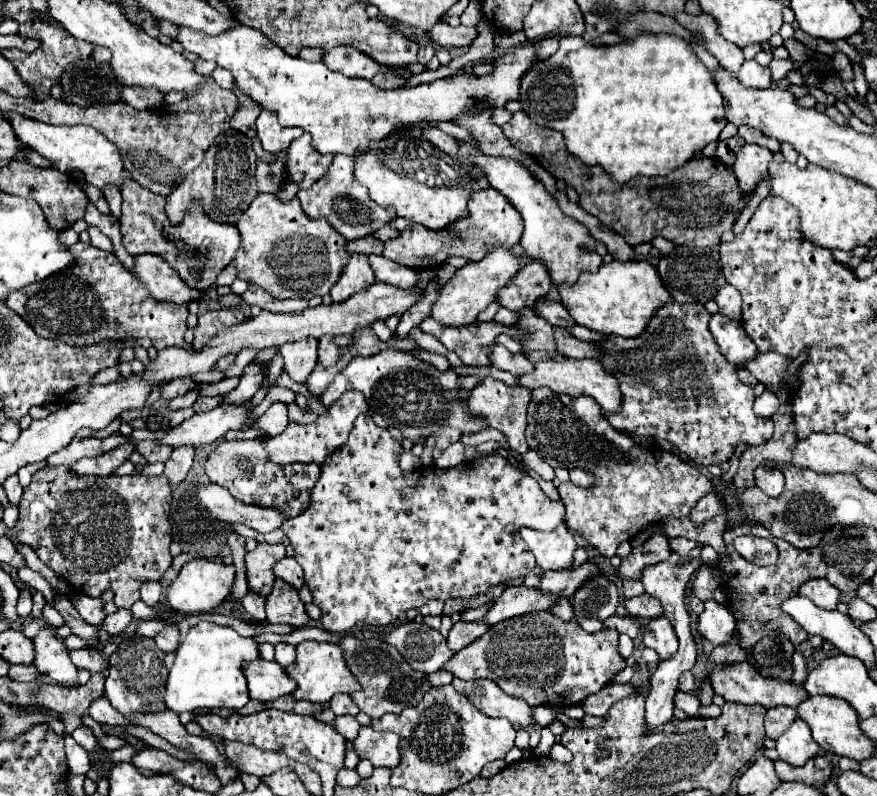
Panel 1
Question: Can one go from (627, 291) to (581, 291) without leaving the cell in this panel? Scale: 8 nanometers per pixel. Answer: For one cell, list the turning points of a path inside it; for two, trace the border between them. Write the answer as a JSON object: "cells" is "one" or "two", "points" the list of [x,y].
{"cells":"one","points":[[613,290]]}

